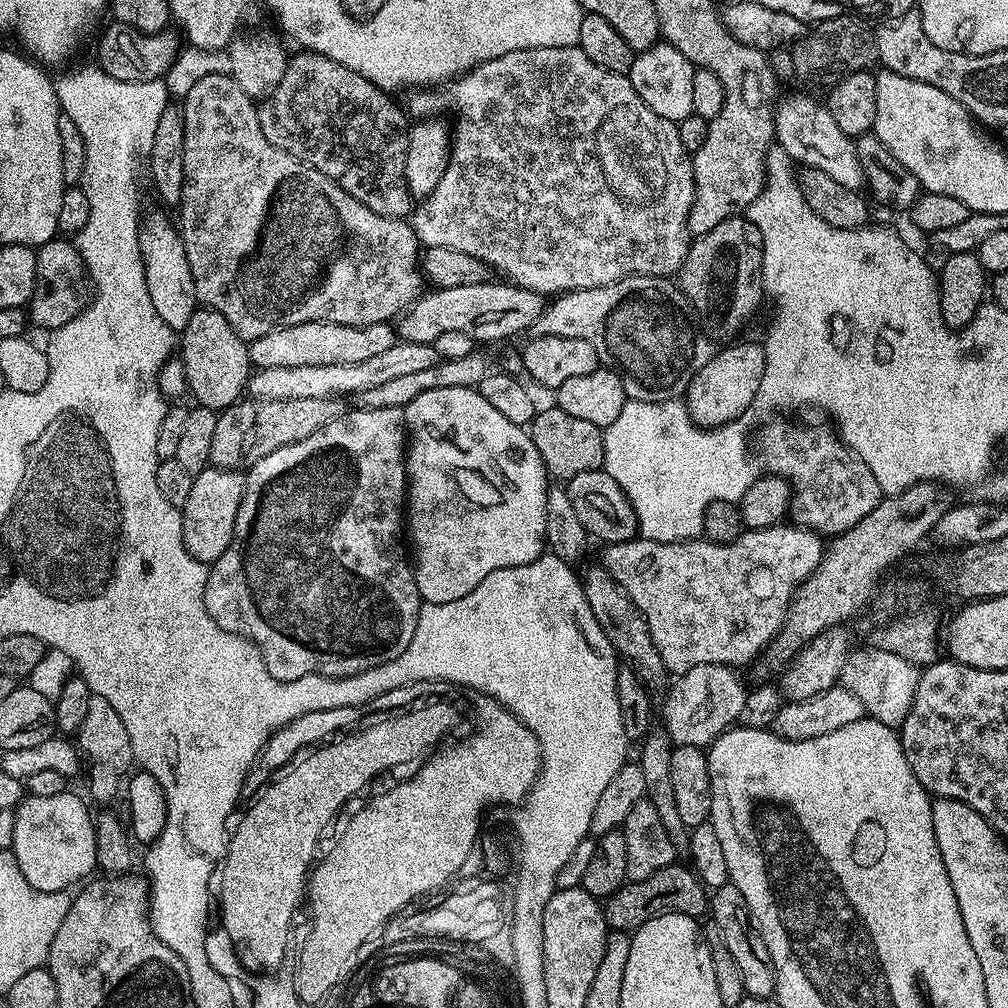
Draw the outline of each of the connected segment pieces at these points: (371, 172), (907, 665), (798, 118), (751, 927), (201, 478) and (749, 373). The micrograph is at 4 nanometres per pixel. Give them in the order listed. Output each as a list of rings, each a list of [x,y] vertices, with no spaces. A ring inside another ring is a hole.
[[[300,50],[297,53],[289,59],[282,82],[259,101],[256,113],[262,134],[266,134],[266,139],[278,146],[278,150],[286,150],[286,154],[329,176],[346,194],[374,210],[374,214],[395,220],[407,217],[414,208],[404,173],[410,120],[404,117],[403,110],[388,97],[391,95],[385,89],[371,84],[362,74],[317,52]]]
[[[875,646],[859,648],[849,652],[840,671],[839,687],[848,688],[850,694],[854,694],[862,702],[865,713],[871,719],[899,729],[906,714],[910,714],[914,690],[918,690],[921,669],[890,650],[882,650]]]
[[[788,96],[776,106],[776,139],[775,143],[797,165],[830,174],[830,178],[846,186],[846,190],[860,192],[865,187],[862,162],[858,162],[856,141],[851,136],[842,134],[842,129],[830,118],[827,103],[811,100],[808,96]]]
[[[726,883],[715,889],[710,896],[710,916],[718,922],[718,930],[722,930],[722,942],[726,942],[726,950],[730,950],[730,958],[742,973],[742,986],[745,993],[754,998],[767,1000],[776,994],[776,971],[770,958],[770,950],[762,938],[760,929],[756,927],[751,912],[746,906],[746,898],[742,898],[742,890],[732,883]]]
[[[209,466],[195,473],[190,486],[190,498],[182,509],[182,538],[186,550],[203,564],[211,565],[230,546],[234,534],[234,522],[238,518],[238,506],[242,506],[245,473],[230,468]]]
[[[732,342],[721,347],[724,349],[721,352],[719,349],[713,354],[710,362],[706,362],[706,366],[702,366],[702,370],[698,370],[698,374],[694,374],[694,382],[690,382],[686,393],[686,403],[688,411],[692,413],[693,421],[701,426],[719,426],[728,424],[732,420],[739,420],[745,415],[743,412],[748,407],[753,407],[756,404],[758,386],[762,382],[762,374],[766,370],[764,346],[760,342],[756,342],[756,344],[736,343],[740,342]]]

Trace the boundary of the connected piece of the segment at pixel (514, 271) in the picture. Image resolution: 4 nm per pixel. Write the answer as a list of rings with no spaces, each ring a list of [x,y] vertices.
[[[579,46],[531,48],[514,50],[510,54],[482,62],[464,75],[457,76],[447,88],[448,96],[456,107],[452,157],[446,166],[446,174],[442,174],[438,186],[434,186],[434,194],[427,196],[410,216],[412,229],[424,248],[446,246],[450,250],[462,250],[462,254],[478,258],[489,269],[497,268],[505,281],[541,294],[563,294],[583,288],[597,288],[618,282],[623,276],[672,278],[679,273],[688,253],[688,215],[696,193],[692,157],[686,146],[682,146],[682,138],[678,138],[677,121],[654,114],[654,110],[650,110],[650,106],[638,98],[638,90],[634,90],[625,73],[611,72],[598,66],[598,62],[590,62]]]

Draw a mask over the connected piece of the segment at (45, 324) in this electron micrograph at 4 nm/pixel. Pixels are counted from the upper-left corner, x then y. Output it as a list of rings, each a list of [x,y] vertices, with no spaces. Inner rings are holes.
[[[57,238],[39,245],[36,248],[36,281],[30,301],[31,323],[47,330],[61,328],[84,311],[89,300],[88,267],[75,243],[68,238]]]

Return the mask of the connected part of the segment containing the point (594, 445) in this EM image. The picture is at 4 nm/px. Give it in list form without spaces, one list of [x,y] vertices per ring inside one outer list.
[[[555,406],[537,411],[530,425],[530,435],[538,454],[542,458],[544,468],[549,477],[566,482],[574,478],[574,474],[586,474],[603,469],[604,466],[604,434],[594,422],[586,422],[583,418],[574,418],[566,414],[566,410]]]

